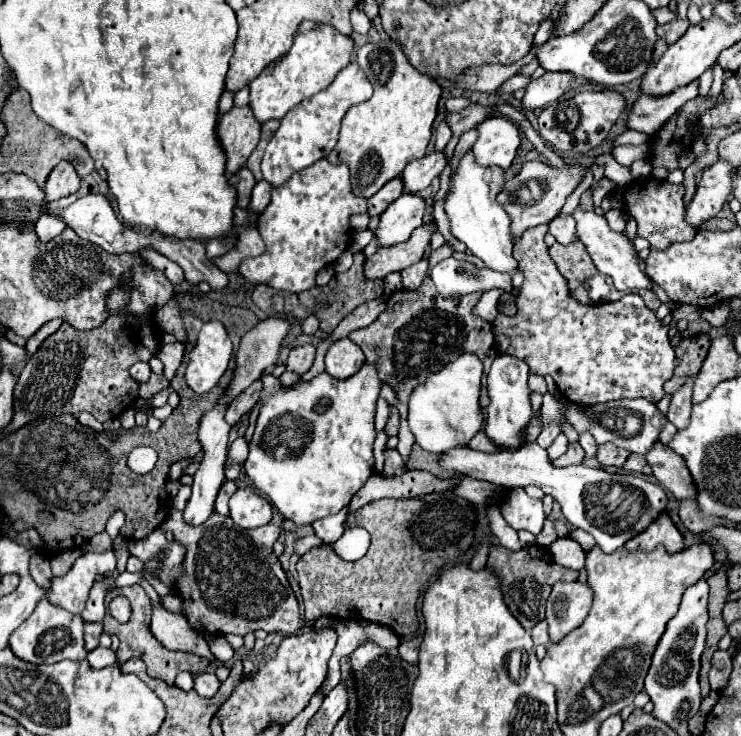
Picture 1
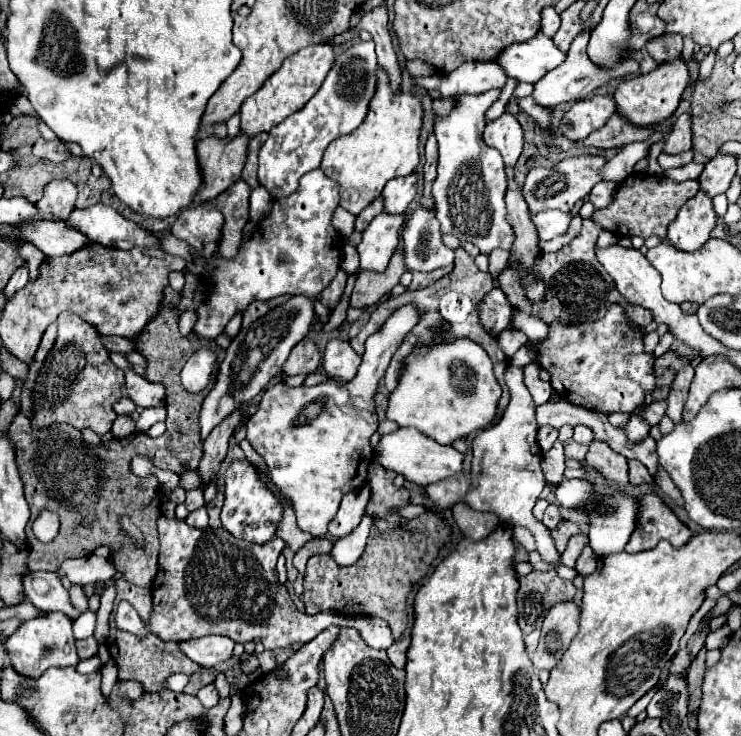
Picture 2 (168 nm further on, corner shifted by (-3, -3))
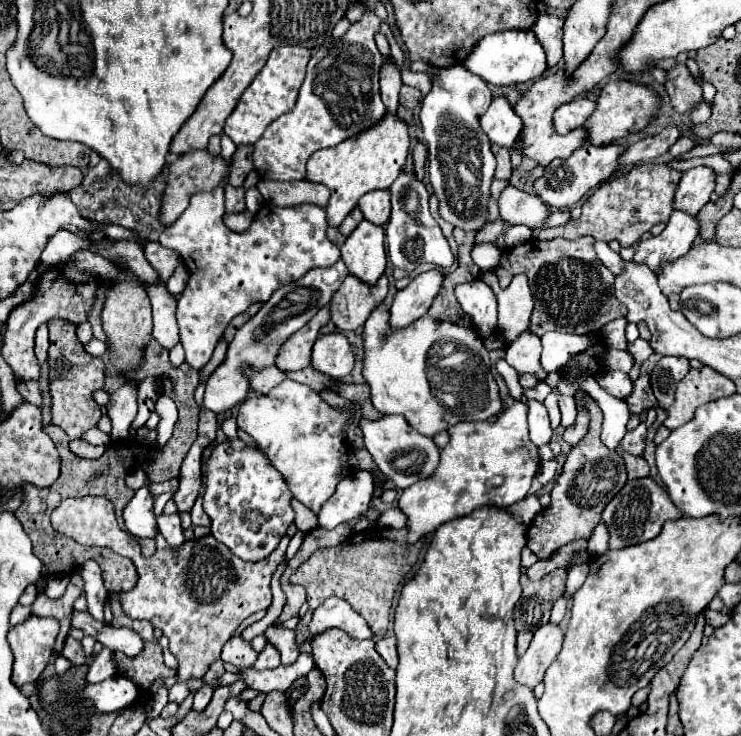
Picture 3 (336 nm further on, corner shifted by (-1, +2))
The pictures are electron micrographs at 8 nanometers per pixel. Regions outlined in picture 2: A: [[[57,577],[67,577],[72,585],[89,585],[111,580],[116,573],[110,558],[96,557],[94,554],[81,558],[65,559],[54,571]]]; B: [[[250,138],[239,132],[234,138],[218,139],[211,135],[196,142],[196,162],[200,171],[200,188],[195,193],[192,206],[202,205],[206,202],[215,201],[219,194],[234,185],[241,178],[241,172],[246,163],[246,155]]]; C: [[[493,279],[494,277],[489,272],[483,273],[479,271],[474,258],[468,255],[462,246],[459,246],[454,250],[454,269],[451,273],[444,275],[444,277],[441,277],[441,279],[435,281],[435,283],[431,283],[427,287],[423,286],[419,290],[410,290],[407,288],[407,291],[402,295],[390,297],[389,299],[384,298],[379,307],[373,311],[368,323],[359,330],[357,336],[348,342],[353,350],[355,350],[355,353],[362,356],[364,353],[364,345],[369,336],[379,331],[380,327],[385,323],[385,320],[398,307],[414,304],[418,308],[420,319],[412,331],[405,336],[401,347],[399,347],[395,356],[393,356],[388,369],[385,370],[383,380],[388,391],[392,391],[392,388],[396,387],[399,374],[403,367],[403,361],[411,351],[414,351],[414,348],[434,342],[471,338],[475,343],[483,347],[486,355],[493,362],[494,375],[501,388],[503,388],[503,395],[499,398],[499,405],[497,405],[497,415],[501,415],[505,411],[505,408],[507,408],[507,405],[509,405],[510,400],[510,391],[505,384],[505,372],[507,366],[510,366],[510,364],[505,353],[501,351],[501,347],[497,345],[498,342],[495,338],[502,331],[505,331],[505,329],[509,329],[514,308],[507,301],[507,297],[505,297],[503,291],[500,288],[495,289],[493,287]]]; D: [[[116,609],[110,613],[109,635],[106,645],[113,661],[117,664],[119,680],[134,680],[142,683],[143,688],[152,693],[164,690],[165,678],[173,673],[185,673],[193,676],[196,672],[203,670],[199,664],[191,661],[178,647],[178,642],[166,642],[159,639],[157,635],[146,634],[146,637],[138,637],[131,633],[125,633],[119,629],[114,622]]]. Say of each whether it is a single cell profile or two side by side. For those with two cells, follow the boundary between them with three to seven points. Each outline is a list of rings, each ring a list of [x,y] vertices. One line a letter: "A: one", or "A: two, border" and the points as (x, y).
A: one
B: one
C: two, border (493, 288), (478, 301), (477, 313), (482, 327), (495, 337)
D: one

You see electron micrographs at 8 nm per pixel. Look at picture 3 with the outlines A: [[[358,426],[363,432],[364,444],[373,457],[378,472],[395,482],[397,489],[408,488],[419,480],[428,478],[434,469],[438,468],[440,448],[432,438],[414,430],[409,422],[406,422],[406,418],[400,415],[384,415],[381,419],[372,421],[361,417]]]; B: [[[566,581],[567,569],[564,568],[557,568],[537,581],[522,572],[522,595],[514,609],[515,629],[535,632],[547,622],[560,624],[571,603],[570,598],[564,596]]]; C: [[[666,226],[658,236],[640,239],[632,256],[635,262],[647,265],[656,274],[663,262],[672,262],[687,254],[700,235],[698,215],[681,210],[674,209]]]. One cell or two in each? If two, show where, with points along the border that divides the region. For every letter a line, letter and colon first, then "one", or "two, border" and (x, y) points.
A: one
B: two, border (563, 596), (561, 595), (552, 604), (548, 617), (549, 621)
C: one

